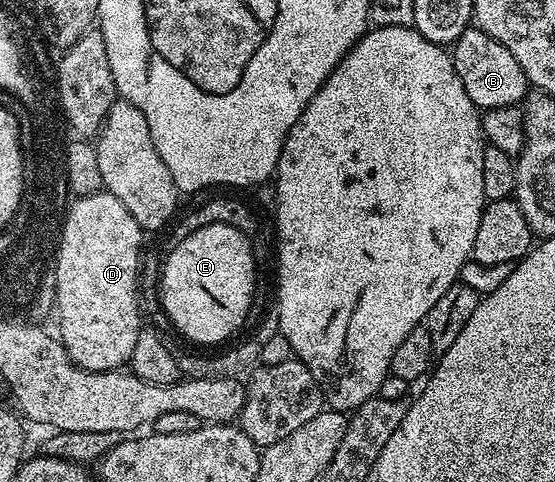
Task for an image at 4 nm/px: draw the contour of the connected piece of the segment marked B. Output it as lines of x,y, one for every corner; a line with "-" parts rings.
465,30
453,44
452,57
454,70
460,76
460,84
464,84
468,100
472,100
479,111
518,106
527,97
528,83
520,64
516,64
516,56
512,56
512,52
504,48
504,44
492,40
492,36
488,36
483,30

